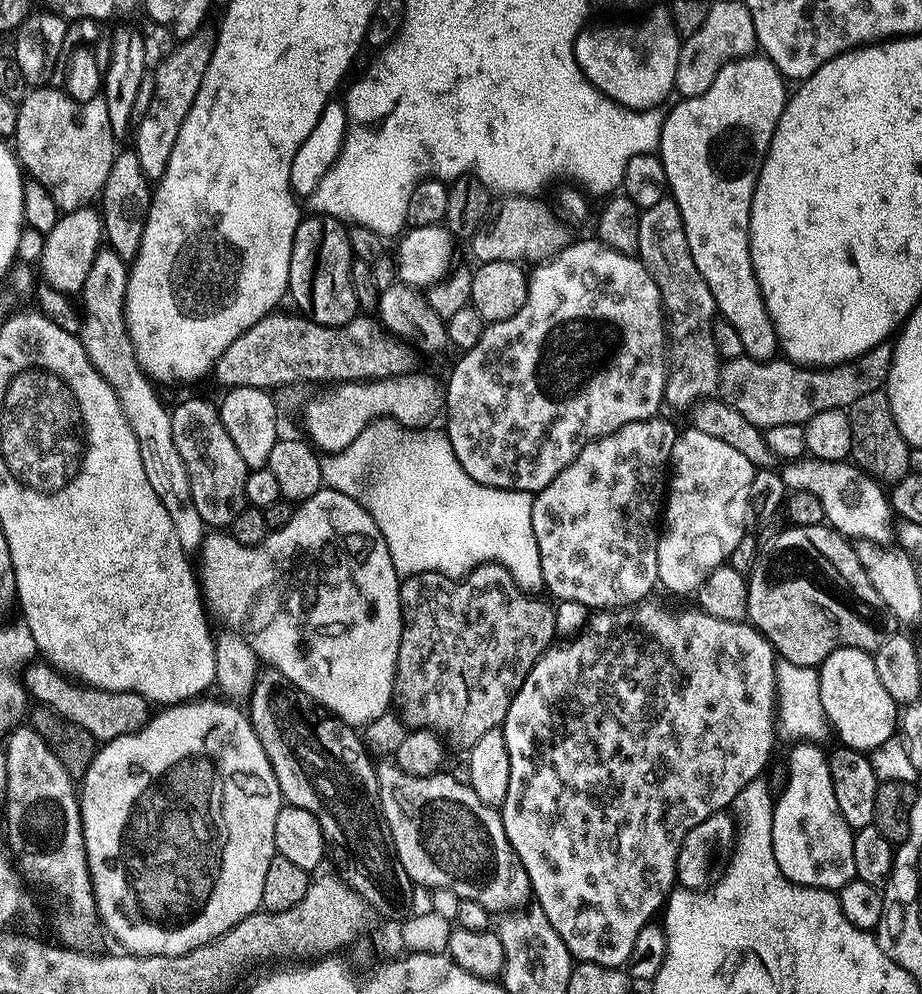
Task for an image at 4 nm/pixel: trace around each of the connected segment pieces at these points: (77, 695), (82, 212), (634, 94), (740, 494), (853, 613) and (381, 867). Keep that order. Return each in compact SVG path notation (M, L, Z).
M32 662L23 669L22 685L24 691L37 705L52 708L58 714L70 718L70 722L78 722L82 730L90 730L97 742L117 740L140 731L150 719L149 701L138 693L111 692L110 690L93 688L83 682L73 682L65 673L53 668L47 662Z
M85 206L65 212L44 237L44 249L38 261L43 283L65 294L80 294L86 278L95 266L95 256L102 249L104 218L95 207Z
M667 14L648 16L637 24L585 27L576 35L576 61L584 77L621 108L643 110L663 105L676 86L682 37Z
M695 426L681 431L672 447L670 461L670 479L666 484L666 503L662 508L662 531L659 533L658 574L657 581L665 584L672 592L695 593L696 589L711 572L720 565L729 563L734 554L734 546L742 542L746 534L744 523L749 523L748 499L750 498L750 482L758 471L755 464L734 450L734 446L722 442L722 438L714 438Z
M827 523L818 526L795 526L785 527L785 532L780 532L768 544L768 549L761 551L756 558L756 565L752 567L752 571L747 573L748 582L748 615L752 627L759 630L768 641L772 643L773 649L781 660L786 662L794 662L794 666L806 666L807 668L816 668L824 663L824 659L830 654L834 654L834 650L839 648L860 648L864 652L875 653L878 646L882 646L882 642L886 642L886 638L890 638L898 630L898 621L894 618L894 614L890 614L890 610L886 606L886 602L882 602L882 594L878 594L878 590L874 590L874 585L870 582L870 578L866 578L866 570L862 566L862 562L858 558L853 541L847 536L841 536L835 528Z
M269 666L261 667L257 671L256 684L253 685L251 697L247 701L246 712L251 719L252 728L258 734L258 742L262 742L262 750L266 750L266 758L270 758L270 766L278 778L281 797L289 804L310 810L310 814L314 814L314 818L318 818L318 826L322 826L322 830L324 831L326 848L330 853L330 860L336 863L337 869L335 868L335 871L338 873L340 879L345 884L349 884L351 888L355 888L357 893L363 896L364 901L377 913L385 912L386 915L392 916L395 912L402 911L404 908L404 899L408 896L408 888L410 889L410 881L406 870L402 866L402 862L396 857L396 852L392 848L392 838L389 836L384 822L384 813L380 811L380 787L376 781L374 760L368 757L370 752L366 747L365 741L362 739L361 733L353 725L346 724L342 720L337 720L335 716L321 710L315 700L311 700L305 692L298 690L298 686L291 684L277 668Z

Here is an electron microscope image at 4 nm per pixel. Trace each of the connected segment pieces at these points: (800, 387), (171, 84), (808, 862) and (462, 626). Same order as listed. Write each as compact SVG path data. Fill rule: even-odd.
M885 342L845 364L831 366L801 366L787 358L752 360L746 355L739 356L736 360L723 361L719 395L755 428L767 430L787 424L805 425L816 414L847 410L865 394L881 391L892 369L892 350L893 345Z
M181 39L177 44L180 45L177 46L176 52L170 53L157 66L156 84L154 80L150 88L148 112L138 121L134 130L134 136L136 132L134 151L141 172L148 182L158 182L166 174L166 166L170 162L170 150L174 150L174 142L178 142L178 130L182 130L182 122L186 122L186 114L190 114L194 98L198 98L206 66L210 66L211 53L199 52L199 45L193 43L191 39Z
M796 742L791 745L792 753L788 756L788 781L784 784L784 793L779 793L772 810L772 849L774 858L782 870L782 874L787 880L793 880L795 884L801 884L807 888L826 888L829 890L839 890L844 884L848 884L854 879L856 871L854 870L854 835L853 829L849 828L846 818L838 810L838 801L834 799L834 782L830 778L830 766L828 765L829 753L820 749L821 745L816 742Z
M417 572L405 579L400 586L400 612L404 616L404 625L400 635L398 646L398 662L396 663L396 687L395 699L400 700L399 715L409 729L427 728L429 730L441 730L452 732L456 739L461 740L464 746L472 745L482 734L490 730L500 728L504 723L506 714L510 710L510 702L514 702L514 694L526 682L530 670L536 664L536 659L548 649L548 645L557 639L555 629L556 620L546 620L546 606L518 606L510 608L506 606L506 614L512 618L510 624L528 624L530 636L526 638L504 638L500 632L492 630L490 624L498 622L498 596L484 596L482 606L474 606L482 614L482 618L474 618L474 610L470 610L468 618L468 606L464 606L466 600L460 592L462 578L443 576L441 572ZM468 646L476 648L476 656L464 658Z

